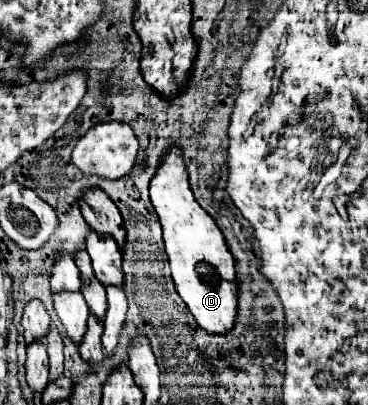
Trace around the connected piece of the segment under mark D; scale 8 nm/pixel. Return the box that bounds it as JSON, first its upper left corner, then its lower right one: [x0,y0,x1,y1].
[150,147,238,333]

